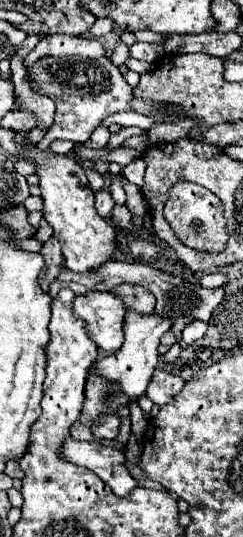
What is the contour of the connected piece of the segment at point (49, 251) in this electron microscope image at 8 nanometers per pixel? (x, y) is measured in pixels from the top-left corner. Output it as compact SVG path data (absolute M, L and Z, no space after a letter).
M54 235L44 244L40 254L45 258L45 266L39 275L39 283L41 288L48 292L49 286L54 282L61 270L63 255L61 252L61 244Z

